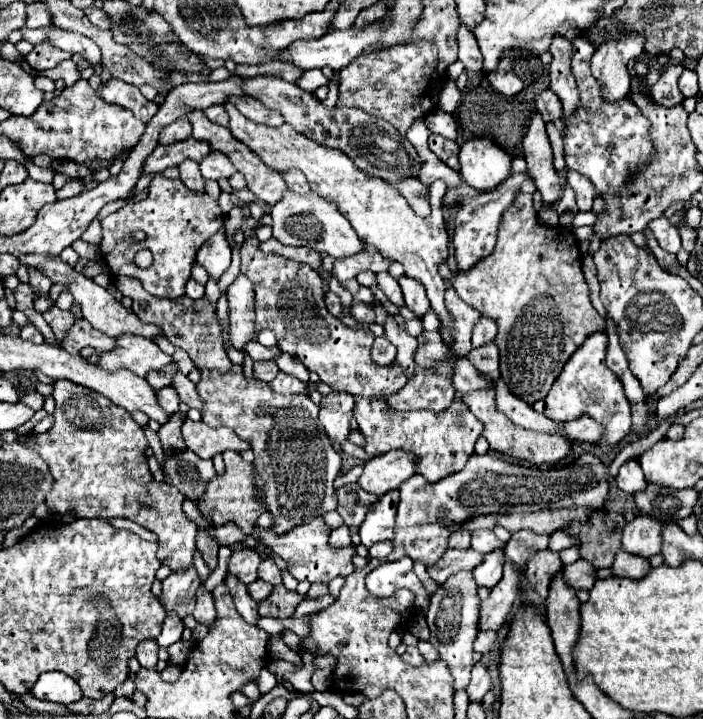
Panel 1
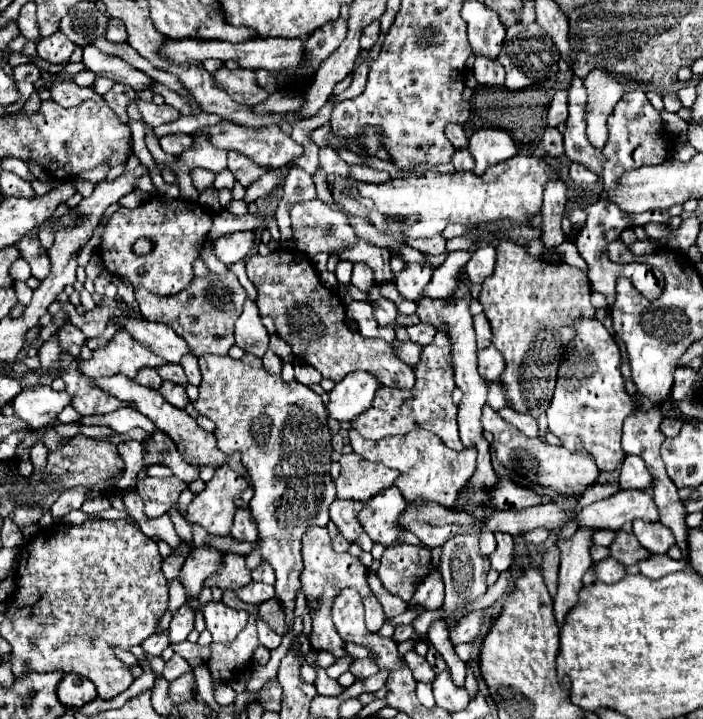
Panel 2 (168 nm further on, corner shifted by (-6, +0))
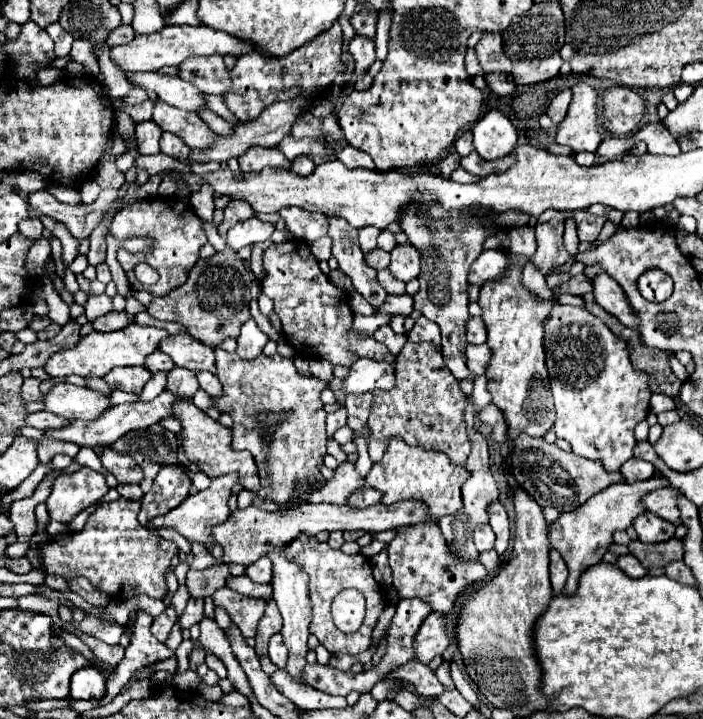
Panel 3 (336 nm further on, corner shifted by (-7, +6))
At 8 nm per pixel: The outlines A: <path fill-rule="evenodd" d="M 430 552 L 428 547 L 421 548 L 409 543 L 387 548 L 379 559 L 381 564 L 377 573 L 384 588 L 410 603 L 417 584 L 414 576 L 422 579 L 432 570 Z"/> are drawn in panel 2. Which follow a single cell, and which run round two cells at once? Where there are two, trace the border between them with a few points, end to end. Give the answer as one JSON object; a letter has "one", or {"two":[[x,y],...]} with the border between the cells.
{"A":"one"}

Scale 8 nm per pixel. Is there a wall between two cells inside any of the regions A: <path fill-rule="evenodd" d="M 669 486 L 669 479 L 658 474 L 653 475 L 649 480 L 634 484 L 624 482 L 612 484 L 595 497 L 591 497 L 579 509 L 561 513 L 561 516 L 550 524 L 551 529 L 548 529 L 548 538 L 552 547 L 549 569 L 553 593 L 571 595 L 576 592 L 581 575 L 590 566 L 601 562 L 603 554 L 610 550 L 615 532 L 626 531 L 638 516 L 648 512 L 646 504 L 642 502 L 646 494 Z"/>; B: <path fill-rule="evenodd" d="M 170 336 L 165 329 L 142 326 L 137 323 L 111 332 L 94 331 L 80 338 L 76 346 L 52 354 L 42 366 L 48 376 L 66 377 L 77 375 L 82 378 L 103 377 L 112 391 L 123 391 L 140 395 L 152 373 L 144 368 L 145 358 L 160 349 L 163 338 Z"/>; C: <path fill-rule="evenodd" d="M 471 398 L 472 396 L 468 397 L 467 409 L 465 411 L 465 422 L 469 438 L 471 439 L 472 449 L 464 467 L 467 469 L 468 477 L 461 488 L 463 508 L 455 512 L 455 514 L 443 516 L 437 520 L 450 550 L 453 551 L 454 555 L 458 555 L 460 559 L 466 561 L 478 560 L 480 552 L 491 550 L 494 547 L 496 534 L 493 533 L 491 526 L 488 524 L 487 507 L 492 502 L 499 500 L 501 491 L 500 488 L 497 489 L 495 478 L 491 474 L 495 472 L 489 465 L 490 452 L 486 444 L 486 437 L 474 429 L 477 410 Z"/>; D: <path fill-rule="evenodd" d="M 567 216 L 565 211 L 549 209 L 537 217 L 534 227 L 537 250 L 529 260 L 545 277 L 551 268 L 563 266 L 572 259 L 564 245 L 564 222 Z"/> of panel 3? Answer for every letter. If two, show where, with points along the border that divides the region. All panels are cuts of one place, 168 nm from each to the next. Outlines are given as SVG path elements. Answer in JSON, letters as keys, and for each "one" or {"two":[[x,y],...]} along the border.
{"A":{"two":[[552,549],[555,549],[560,554],[567,569],[567,579],[562,592]]},"B":{"two":[[143,365],[116,366],[101,376]]},"C":{"two":[[487,524],[477,525],[472,532],[472,541],[479,552]]},"D":"one"}

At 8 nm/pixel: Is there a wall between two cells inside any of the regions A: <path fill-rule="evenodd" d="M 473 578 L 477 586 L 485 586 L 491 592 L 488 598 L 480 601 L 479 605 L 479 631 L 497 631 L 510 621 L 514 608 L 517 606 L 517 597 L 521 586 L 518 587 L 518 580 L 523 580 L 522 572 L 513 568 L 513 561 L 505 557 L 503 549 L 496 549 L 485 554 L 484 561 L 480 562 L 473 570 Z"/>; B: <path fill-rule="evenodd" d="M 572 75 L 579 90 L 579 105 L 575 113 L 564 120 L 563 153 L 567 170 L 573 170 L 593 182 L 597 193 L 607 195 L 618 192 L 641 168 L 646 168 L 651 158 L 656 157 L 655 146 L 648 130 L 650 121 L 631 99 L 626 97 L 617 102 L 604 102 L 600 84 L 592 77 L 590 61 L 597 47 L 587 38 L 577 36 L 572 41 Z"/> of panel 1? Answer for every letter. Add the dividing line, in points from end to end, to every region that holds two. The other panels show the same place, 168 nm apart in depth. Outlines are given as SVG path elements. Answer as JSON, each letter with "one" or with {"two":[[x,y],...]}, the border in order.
{"A":{"two":[[506,558],[501,577],[493,588]]},"B":"one"}

